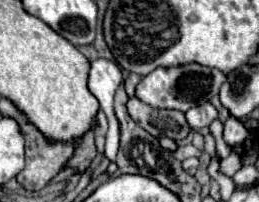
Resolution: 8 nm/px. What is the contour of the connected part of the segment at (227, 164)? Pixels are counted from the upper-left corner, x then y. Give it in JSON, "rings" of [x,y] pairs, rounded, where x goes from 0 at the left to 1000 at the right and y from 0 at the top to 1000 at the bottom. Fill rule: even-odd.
{"rings":[[[892,752],[876,782],[849,792],[853,851],[884,876],[900,876],[903,861],[931,837],[931,827],[931,777],[903,752]]]}

